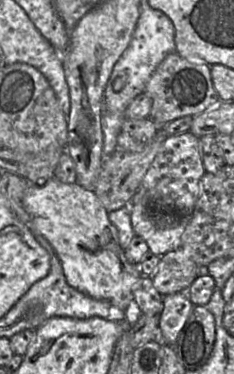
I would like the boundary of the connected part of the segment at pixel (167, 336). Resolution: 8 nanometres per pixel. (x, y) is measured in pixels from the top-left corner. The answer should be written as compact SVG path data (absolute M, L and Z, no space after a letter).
M185 292L167 295L163 297L163 303L159 329L164 342L174 347L194 305Z

